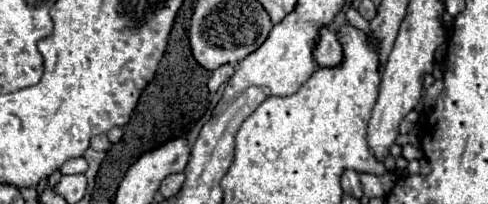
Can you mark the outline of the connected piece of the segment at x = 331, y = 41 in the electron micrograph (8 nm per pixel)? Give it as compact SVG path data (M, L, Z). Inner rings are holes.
M320 27L314 47L314 61L318 63L318 67L334 67L342 61L342 47L336 35L328 31L328 27Z

